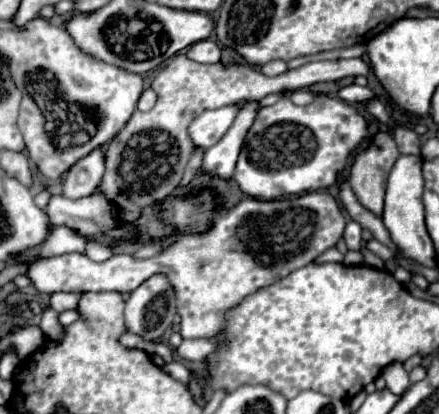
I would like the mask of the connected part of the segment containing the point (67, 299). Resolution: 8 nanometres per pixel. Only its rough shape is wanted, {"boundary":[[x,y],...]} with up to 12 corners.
{"boundary":[[51,294],[53,308],[77,308],[79,294]]}

